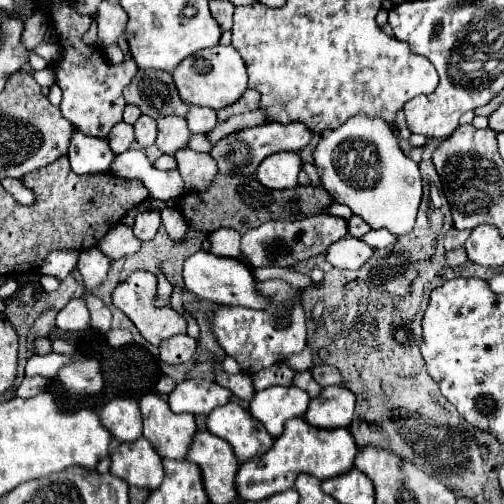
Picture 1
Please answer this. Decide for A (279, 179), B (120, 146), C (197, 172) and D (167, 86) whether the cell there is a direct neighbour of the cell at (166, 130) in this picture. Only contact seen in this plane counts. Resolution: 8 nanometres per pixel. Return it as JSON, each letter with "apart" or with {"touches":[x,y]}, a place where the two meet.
{"A":"apart","B":"apart","C":{"touches":[180,149]},"D":{"touches":[172,115]}}

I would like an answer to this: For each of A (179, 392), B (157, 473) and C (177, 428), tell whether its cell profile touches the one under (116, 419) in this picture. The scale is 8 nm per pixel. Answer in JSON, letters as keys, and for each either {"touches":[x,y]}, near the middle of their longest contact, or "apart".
{"A":"apart","B":{"touches":[131,440]},"C":{"touches":[141,417]}}

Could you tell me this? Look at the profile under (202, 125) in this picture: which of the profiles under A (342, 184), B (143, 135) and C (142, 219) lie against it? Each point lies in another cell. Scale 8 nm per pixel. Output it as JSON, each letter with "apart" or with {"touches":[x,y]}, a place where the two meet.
{"A":"apart","B":"apart","C":"apart"}

